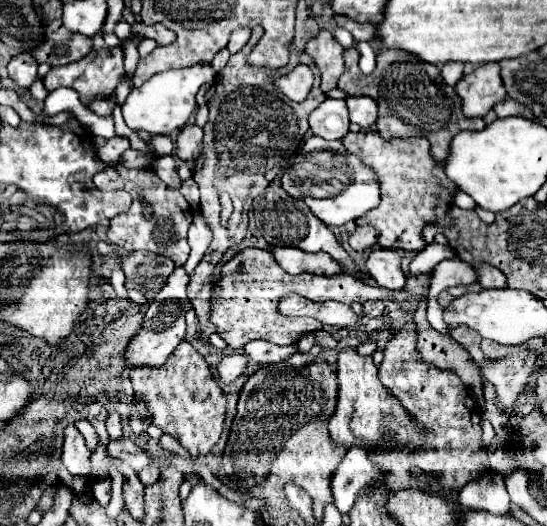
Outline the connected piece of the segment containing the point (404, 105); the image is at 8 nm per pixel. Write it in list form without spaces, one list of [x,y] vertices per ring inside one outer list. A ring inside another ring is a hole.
[[[373,40],[373,48],[377,48],[377,68],[373,74],[361,74],[355,60],[359,60],[359,52],[355,46],[343,52],[345,56],[345,72],[339,78],[339,88],[345,96],[361,94],[369,96],[377,102],[379,118],[375,122],[379,134],[389,140],[393,136],[411,138],[423,136],[431,142],[433,156],[437,160],[445,160],[449,156],[451,140],[463,130],[483,130],[483,118],[467,118],[461,112],[461,100],[453,86],[447,86],[441,78],[441,70],[433,64],[423,64],[423,60],[415,60],[415,56],[407,56],[407,52],[391,52],[389,48],[379,48],[379,42]]]

